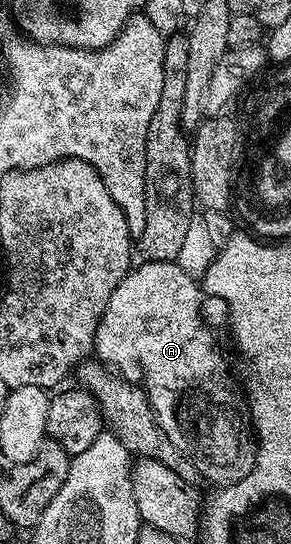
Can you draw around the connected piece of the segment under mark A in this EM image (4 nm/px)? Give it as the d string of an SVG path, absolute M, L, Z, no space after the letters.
M151 260L141 262L138 268L137 265L130 267L103 310L93 346L100 363L124 380L140 381L159 426L163 426L167 438L171 438L177 449L196 466L198 477L217 484L213 486L224 486L242 480L253 469L255 433L249 418L249 401L242 389L240 392L233 385L233 376L221 348L212 330L201 321L201 296L203 292L198 281L187 275L176 262Z

